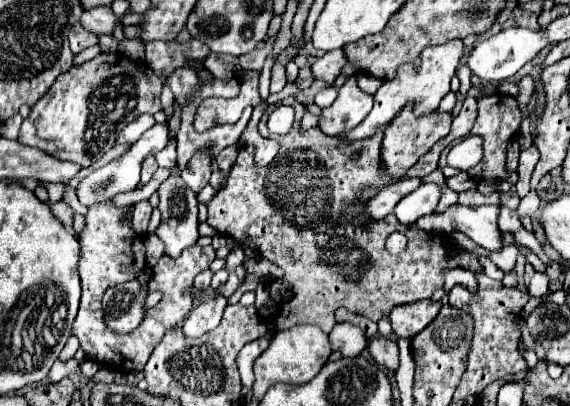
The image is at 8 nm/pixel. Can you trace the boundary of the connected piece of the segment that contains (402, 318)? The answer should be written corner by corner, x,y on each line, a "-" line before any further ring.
420,300
414,304
404,304
404,306
396,306
390,312
390,324
392,324
392,332
400,338
414,338
414,334
418,334
420,330
424,330
440,312
442,304
440,302
432,302
432,300

